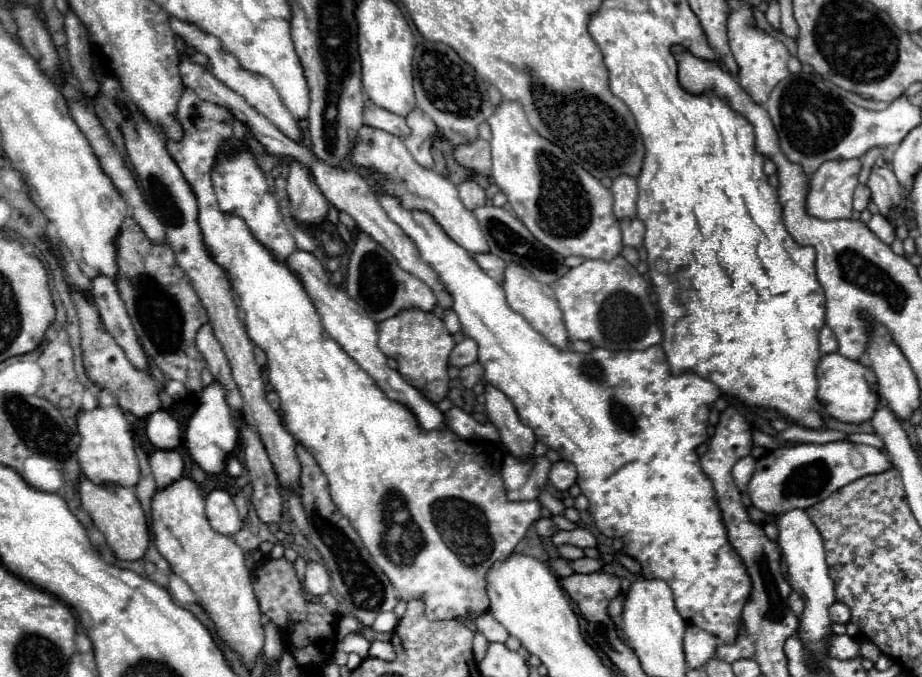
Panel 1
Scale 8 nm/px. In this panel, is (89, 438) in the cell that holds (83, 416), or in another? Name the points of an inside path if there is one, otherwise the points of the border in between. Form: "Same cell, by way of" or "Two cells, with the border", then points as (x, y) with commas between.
Same cell, by way of (91, 427)

